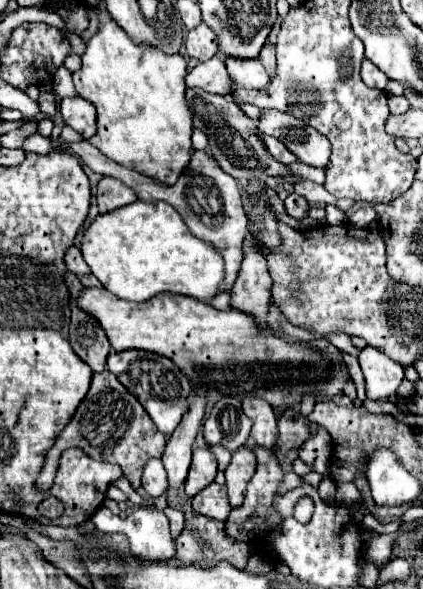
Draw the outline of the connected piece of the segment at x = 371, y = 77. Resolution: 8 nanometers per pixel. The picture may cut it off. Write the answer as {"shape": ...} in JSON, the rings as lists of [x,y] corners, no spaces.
{"shape":[[[364,58],[364,62],[362,62],[362,80],[364,80],[368,86],[372,86],[372,88],[380,88],[380,90],[384,90],[390,78],[384,76],[384,72],[378,70],[370,60]]]}

